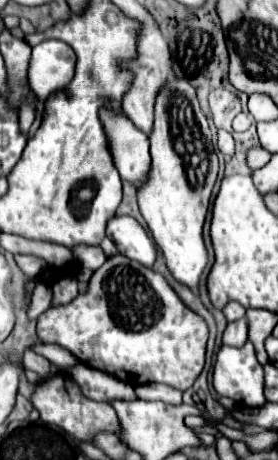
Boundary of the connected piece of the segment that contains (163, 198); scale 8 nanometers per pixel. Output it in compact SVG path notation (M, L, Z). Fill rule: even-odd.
M170 75L164 91L156 99L154 131L150 135L152 171L150 179L138 191L138 205L148 229L160 247L174 279L198 293L200 277L208 265L204 243L204 221L208 215L210 195L218 175L218 157L212 145L212 133L200 111L194 87Z

